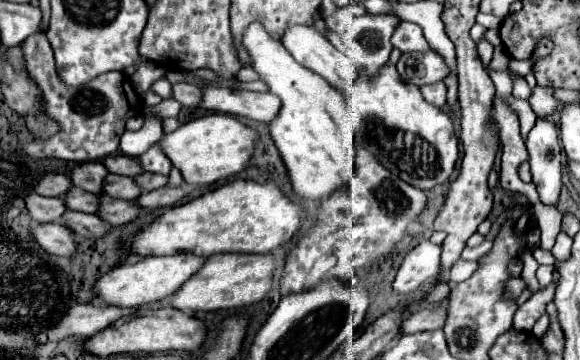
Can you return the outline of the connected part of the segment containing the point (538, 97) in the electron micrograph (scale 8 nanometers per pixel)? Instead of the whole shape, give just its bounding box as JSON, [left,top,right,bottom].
[528,86,562,116]

